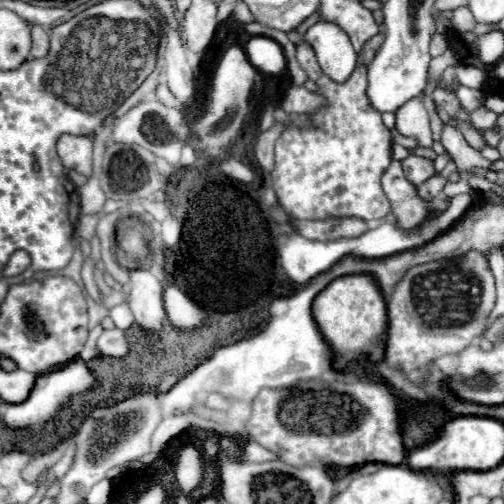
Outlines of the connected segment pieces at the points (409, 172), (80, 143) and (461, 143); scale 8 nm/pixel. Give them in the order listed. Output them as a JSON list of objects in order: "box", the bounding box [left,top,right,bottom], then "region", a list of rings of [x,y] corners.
[{"box":[403,156,433,186],"region":[[[407,156],[403,160],[403,172],[411,184],[419,186],[427,178],[433,176],[433,162],[427,158],[419,158],[419,156]]]},{"box":[57,134,93,176],"region":[[[63,134],[57,140],[57,154],[65,168],[77,170],[85,176],[91,174],[91,154],[93,154],[93,138],[89,136],[73,136]]]},{"box":[441,126,491,172],"region":[[[445,126],[443,136],[441,136],[441,144],[445,146],[445,150],[449,152],[451,160],[455,162],[457,172],[469,172],[473,168],[489,168],[489,164],[491,164],[475,148],[471,148],[467,144],[467,140],[463,138],[459,128]]]}]

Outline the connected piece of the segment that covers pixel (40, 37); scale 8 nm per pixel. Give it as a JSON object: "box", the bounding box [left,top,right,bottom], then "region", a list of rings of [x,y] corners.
{"box":[31,24,49,58],"region":[[[33,24],[31,34],[33,34],[31,56],[33,56],[33,58],[43,58],[43,56],[47,56],[47,54],[49,54],[49,34],[47,34],[41,26],[37,26],[37,24]]]}

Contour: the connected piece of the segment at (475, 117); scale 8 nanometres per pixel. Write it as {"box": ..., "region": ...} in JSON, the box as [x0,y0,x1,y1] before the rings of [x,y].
{"box":[467,106,497,132],"region":[[[479,106],[477,110],[467,112],[467,118],[471,120],[471,124],[473,124],[473,128],[475,128],[475,130],[485,132],[485,130],[489,130],[489,128],[495,124],[497,114],[495,114],[495,112],[491,112],[491,110],[487,110],[485,106]]]}

